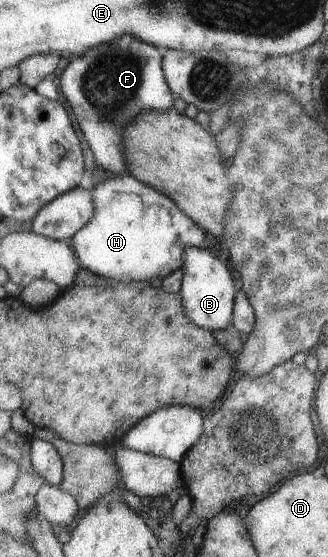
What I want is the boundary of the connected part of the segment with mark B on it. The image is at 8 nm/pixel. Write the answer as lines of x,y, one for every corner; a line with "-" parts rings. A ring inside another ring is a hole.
203,247
184,248
184,278
180,293
183,296
184,312
201,328
224,329
232,322
234,311
233,302
236,302
235,284
231,278
229,268
209,250

